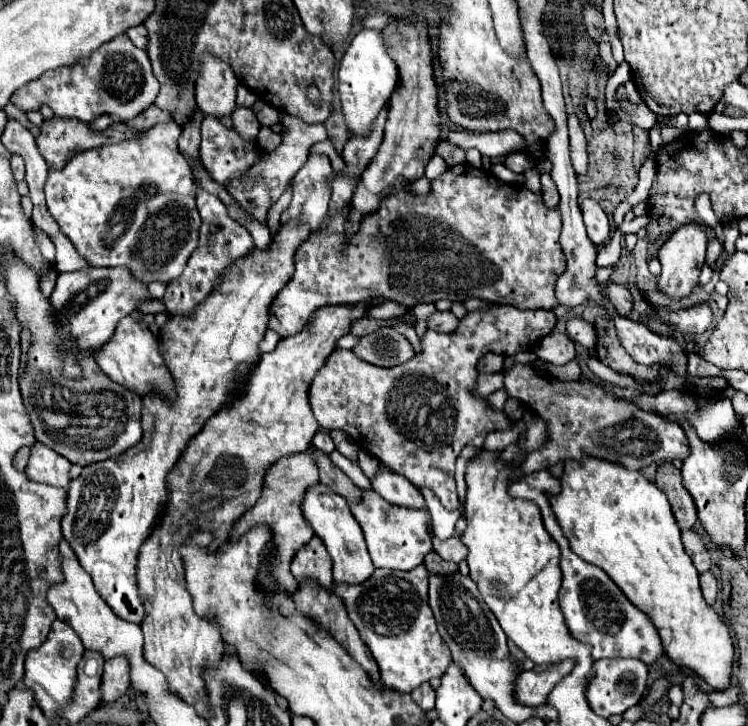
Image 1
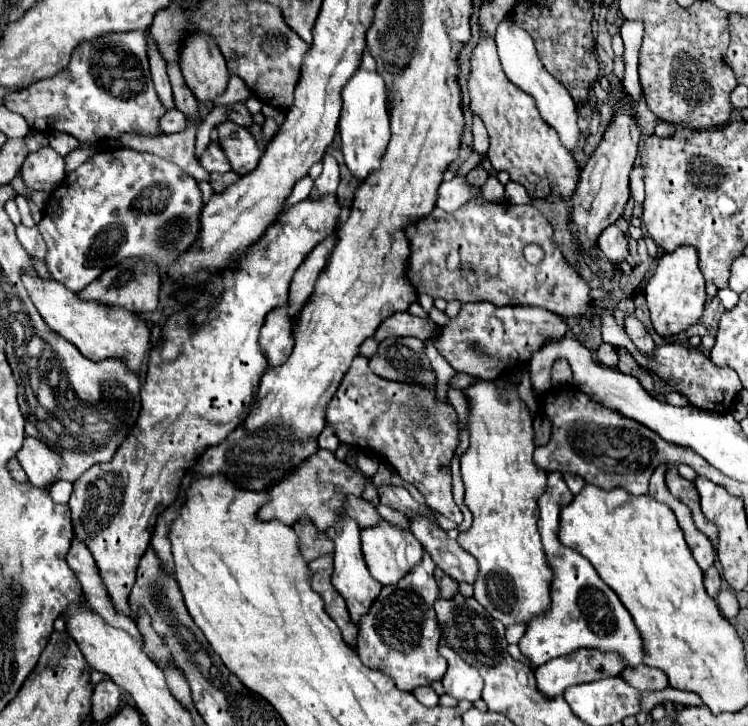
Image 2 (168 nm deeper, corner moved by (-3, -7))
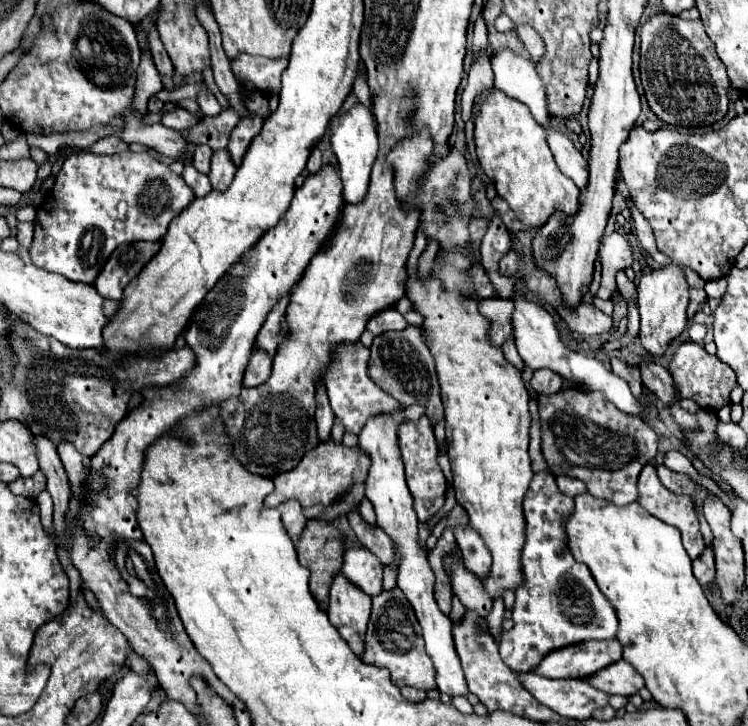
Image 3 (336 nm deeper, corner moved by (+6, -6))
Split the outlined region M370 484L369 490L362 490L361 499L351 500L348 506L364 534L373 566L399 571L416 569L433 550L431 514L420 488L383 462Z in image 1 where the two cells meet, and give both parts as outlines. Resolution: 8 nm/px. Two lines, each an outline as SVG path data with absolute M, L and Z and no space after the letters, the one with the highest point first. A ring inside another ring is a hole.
M380 462L373 478L370 478L373 488L383 499L393 505L411 509L426 509L426 501L420 493L420 488L413 485L404 475L391 469L386 463Z
M373 488L362 490L361 499L351 500L348 506L364 534L374 567L412 571L424 564L424 558L433 550L432 520L428 510L393 505Z

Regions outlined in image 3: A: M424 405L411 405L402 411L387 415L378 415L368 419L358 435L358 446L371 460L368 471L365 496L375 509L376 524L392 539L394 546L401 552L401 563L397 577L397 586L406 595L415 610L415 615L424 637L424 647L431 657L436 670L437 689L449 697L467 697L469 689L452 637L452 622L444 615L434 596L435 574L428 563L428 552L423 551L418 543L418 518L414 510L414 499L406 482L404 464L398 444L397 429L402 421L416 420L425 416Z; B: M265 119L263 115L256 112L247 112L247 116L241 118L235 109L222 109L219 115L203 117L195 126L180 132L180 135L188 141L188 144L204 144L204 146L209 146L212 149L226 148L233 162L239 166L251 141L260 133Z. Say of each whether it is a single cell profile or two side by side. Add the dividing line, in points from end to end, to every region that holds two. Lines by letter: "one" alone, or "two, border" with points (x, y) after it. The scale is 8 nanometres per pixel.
A: one
B: two, border (242, 118), (230, 132), (226, 147)

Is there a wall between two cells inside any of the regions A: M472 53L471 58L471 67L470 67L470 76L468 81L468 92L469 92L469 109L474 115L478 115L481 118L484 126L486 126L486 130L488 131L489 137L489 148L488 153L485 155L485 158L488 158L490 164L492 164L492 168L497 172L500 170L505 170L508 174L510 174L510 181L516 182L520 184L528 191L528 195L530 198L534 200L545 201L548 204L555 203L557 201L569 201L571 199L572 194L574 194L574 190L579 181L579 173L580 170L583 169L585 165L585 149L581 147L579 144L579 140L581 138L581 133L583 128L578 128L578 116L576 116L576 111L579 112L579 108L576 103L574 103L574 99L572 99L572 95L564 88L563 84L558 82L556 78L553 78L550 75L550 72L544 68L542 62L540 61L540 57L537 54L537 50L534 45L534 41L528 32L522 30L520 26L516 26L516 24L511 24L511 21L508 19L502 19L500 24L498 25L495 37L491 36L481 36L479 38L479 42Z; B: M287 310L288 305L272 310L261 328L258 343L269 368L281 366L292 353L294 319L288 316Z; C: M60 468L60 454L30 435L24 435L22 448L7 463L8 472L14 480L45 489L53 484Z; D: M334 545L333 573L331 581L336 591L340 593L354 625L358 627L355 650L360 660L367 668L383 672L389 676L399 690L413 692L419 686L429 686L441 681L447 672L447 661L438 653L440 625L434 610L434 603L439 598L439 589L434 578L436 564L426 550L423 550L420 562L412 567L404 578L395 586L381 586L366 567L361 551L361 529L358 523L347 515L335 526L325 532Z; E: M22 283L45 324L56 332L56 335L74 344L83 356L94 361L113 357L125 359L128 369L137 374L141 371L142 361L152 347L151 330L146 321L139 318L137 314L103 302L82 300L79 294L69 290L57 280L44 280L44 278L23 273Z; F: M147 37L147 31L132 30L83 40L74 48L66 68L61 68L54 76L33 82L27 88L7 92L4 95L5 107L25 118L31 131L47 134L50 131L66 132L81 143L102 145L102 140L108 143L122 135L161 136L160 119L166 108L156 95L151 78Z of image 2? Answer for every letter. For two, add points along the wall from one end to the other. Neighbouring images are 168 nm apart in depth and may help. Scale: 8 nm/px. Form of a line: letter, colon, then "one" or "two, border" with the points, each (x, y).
A: two, border (495, 37), (503, 73), (531, 97), (540, 117), (555, 132), (580, 169)
B: one
C: two, border (15, 457), (22, 470), (29, 482)
D: two, border (382, 586), (378, 595), (357, 624)
E: one
F: one

